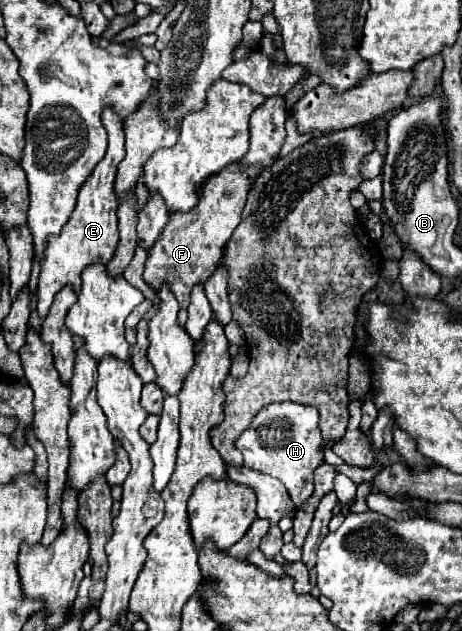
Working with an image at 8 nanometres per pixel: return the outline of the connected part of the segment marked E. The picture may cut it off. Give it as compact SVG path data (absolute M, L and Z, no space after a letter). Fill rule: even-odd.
M109 108L103 112L103 126L109 134L107 154L95 166L93 174L87 178L87 184L81 186L75 212L69 218L69 222L63 226L61 234L49 238L45 258L41 262L39 288L37 288L37 312L41 318L45 318L49 314L53 298L63 286L69 284L79 294L83 268L87 268L91 264L107 264L113 258L115 248L117 248L119 234L117 234L117 214L115 212L117 212L119 202L115 198L113 182L115 182L115 174L117 174L117 164L125 156L125 148L123 148L125 132L123 132L123 124L119 122L119 116L113 114Z

